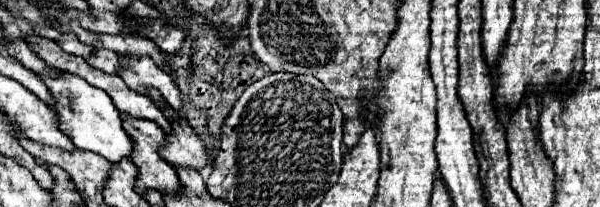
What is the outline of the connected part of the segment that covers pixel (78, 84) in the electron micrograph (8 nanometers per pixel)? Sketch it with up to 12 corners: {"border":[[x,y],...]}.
{"border":[[69,72],[43,76],[61,130],[109,162],[133,138],[105,90]]}

